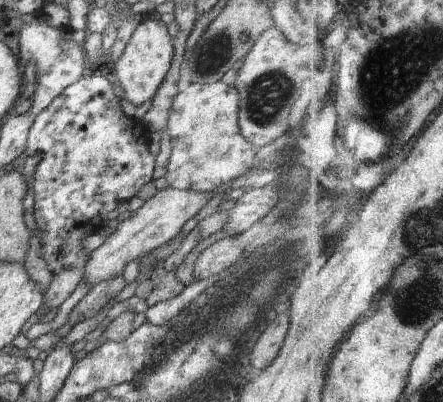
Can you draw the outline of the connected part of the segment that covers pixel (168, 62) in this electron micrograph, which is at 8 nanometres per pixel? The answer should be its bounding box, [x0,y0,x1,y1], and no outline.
[114,17,175,106]

